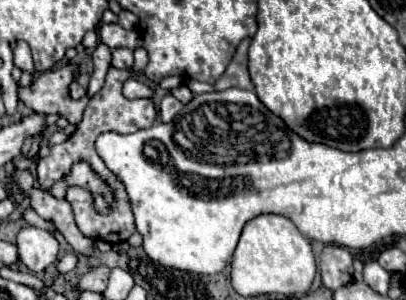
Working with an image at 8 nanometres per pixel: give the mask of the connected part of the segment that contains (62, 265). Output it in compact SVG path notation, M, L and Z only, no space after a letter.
M75 253L64 255L57 263L58 274L64 274L72 270L77 263L77 256Z

